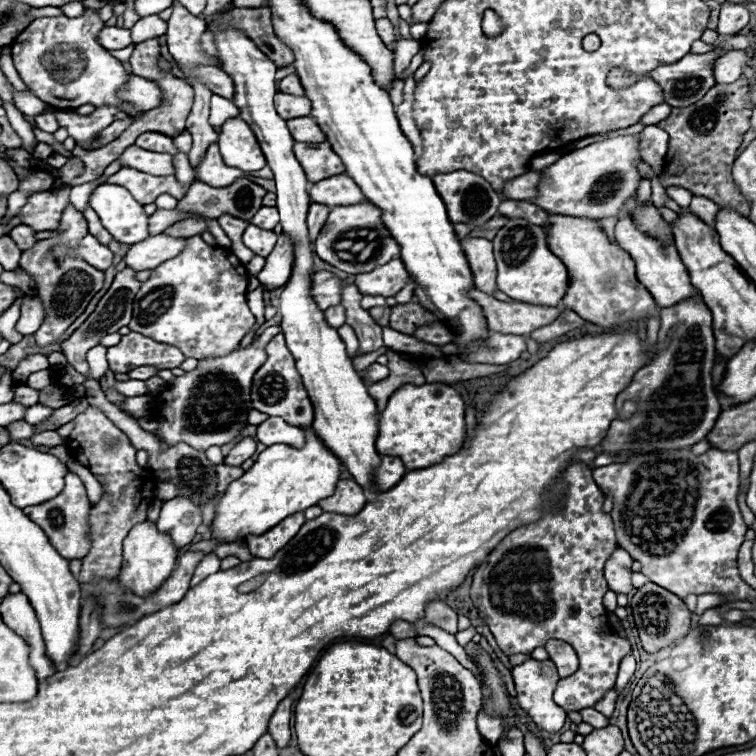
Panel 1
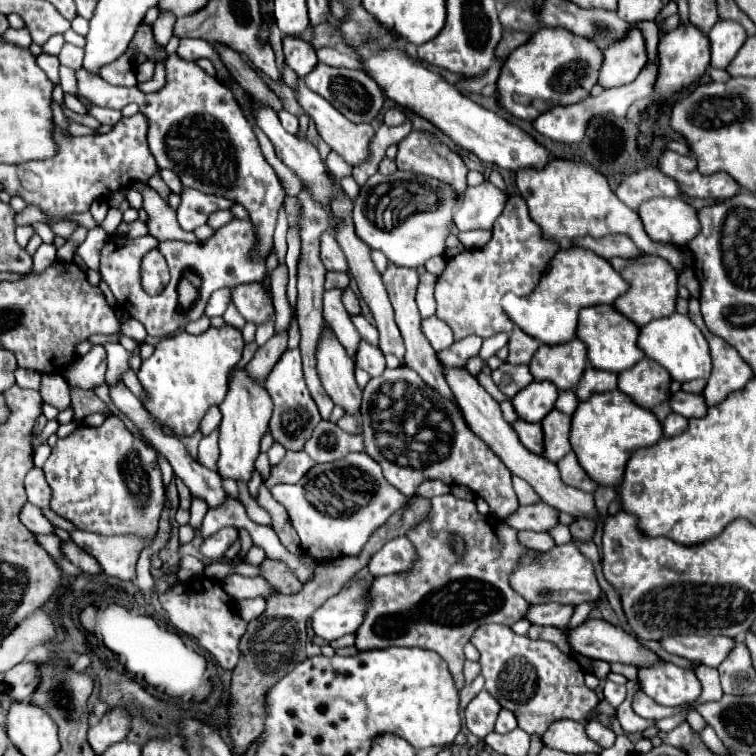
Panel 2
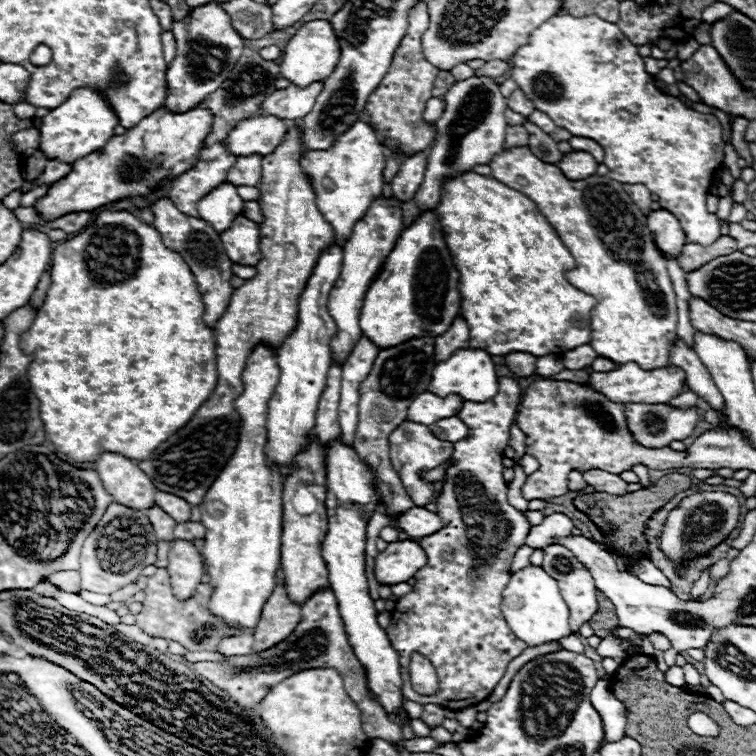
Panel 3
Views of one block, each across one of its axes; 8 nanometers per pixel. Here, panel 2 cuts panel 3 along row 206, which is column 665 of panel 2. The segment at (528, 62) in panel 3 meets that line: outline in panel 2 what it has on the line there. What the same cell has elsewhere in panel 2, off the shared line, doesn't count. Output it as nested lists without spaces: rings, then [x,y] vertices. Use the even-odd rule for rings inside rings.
[[[658,662],[654,668],[640,668],[638,684],[646,696],[668,708],[692,704],[702,692],[692,670],[678,668],[670,662]]]

